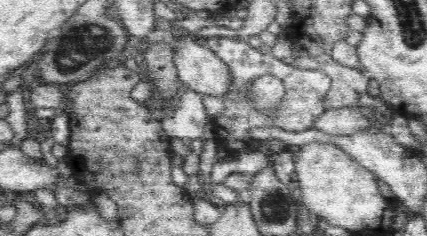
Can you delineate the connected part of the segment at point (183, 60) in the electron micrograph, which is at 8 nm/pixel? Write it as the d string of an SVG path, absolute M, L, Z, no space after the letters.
M175 33L173 62L183 88L201 95L228 96L234 84L231 68L208 46L194 42L192 35Z

